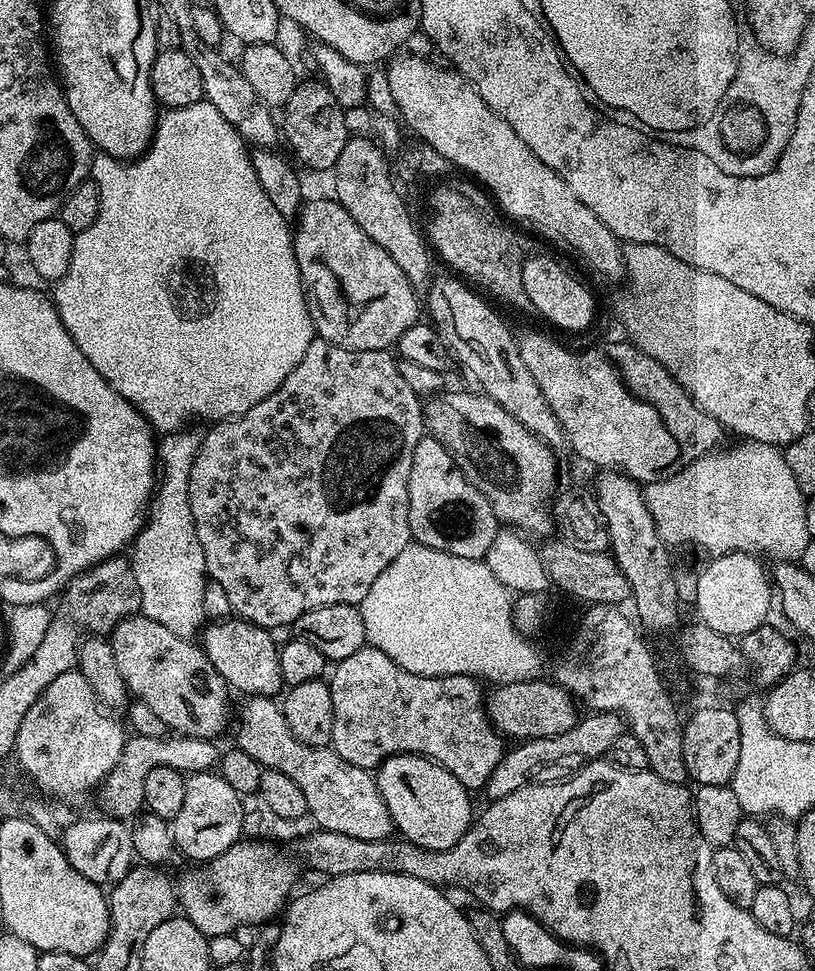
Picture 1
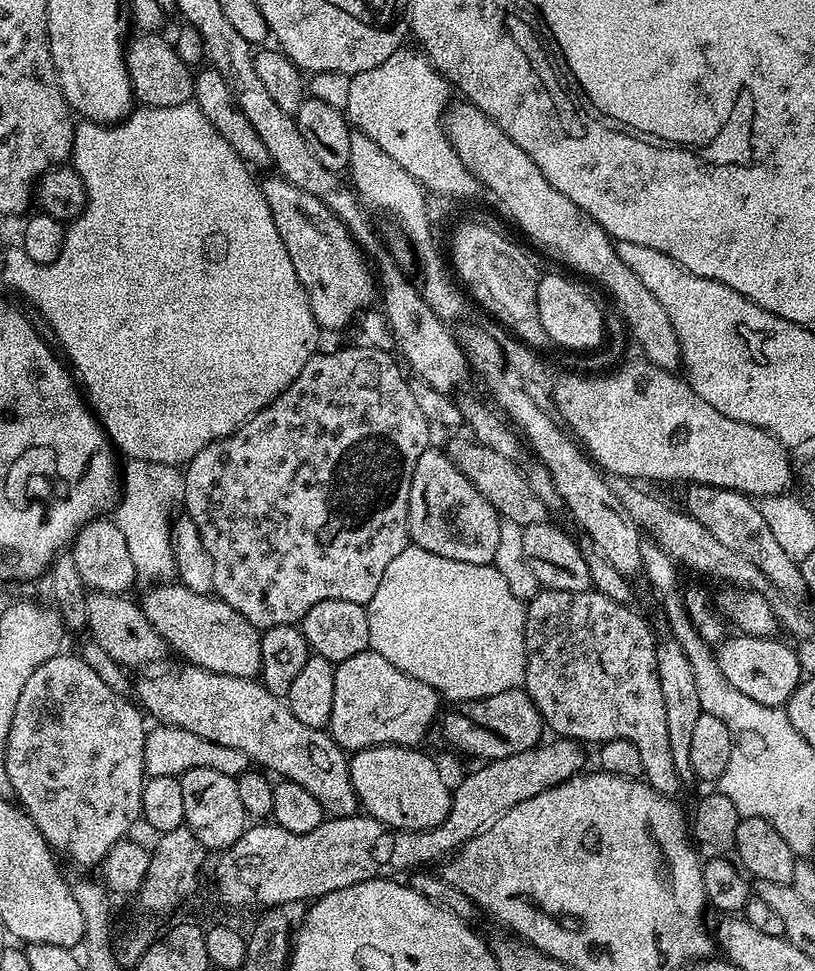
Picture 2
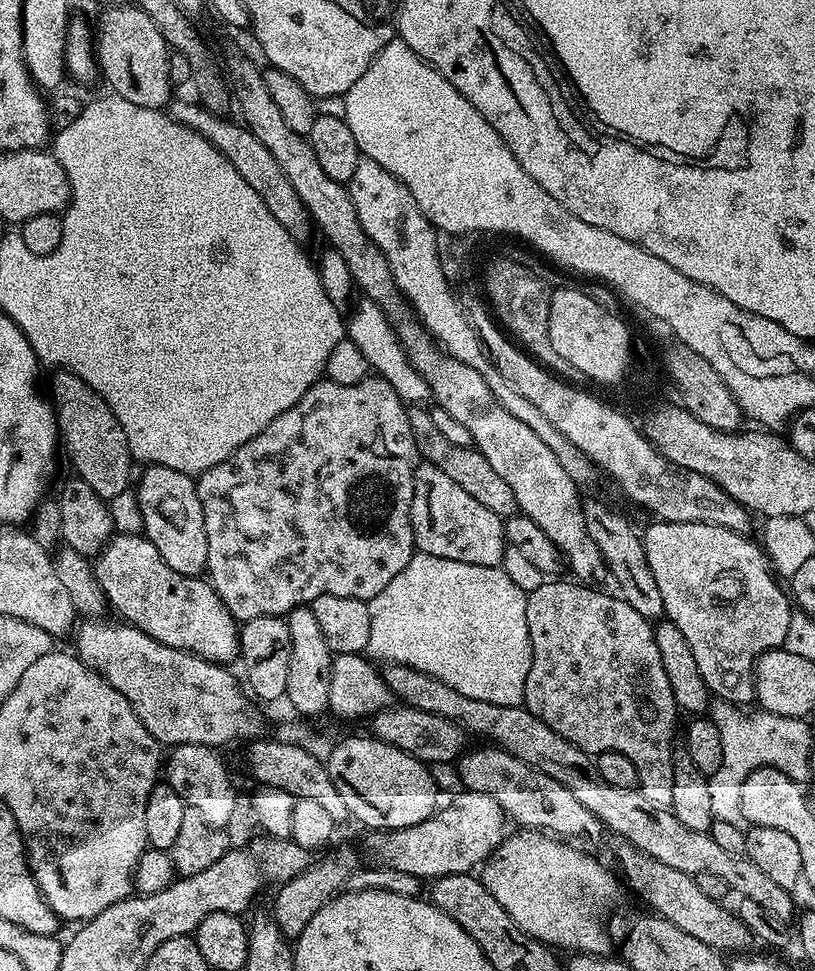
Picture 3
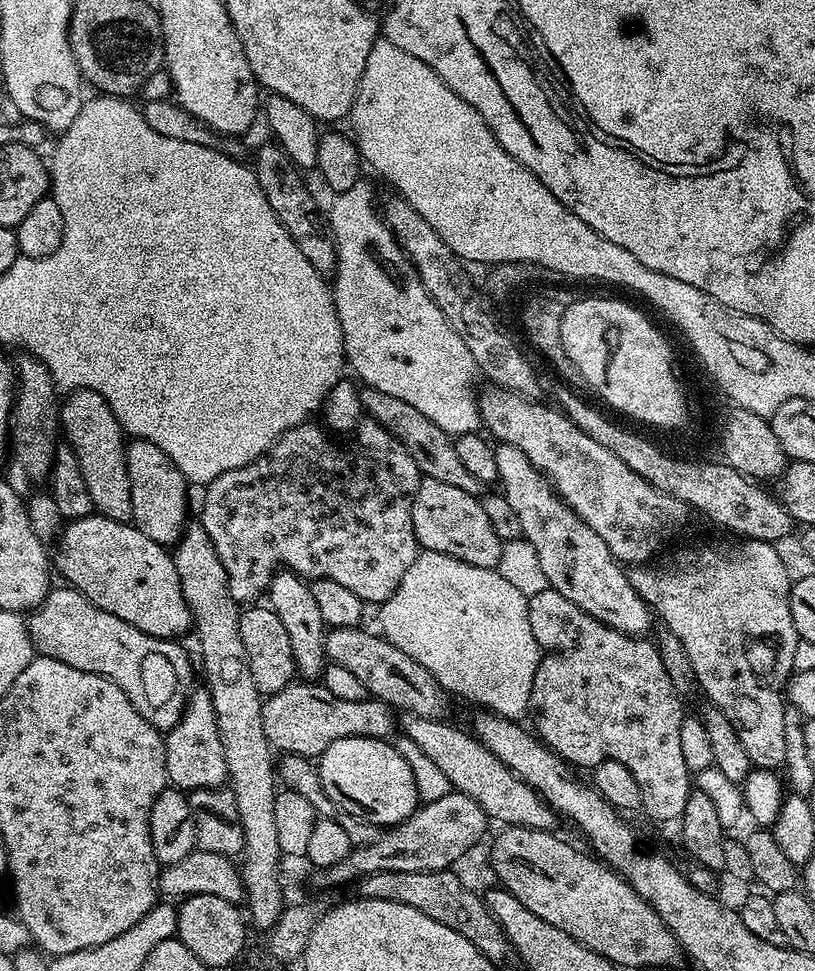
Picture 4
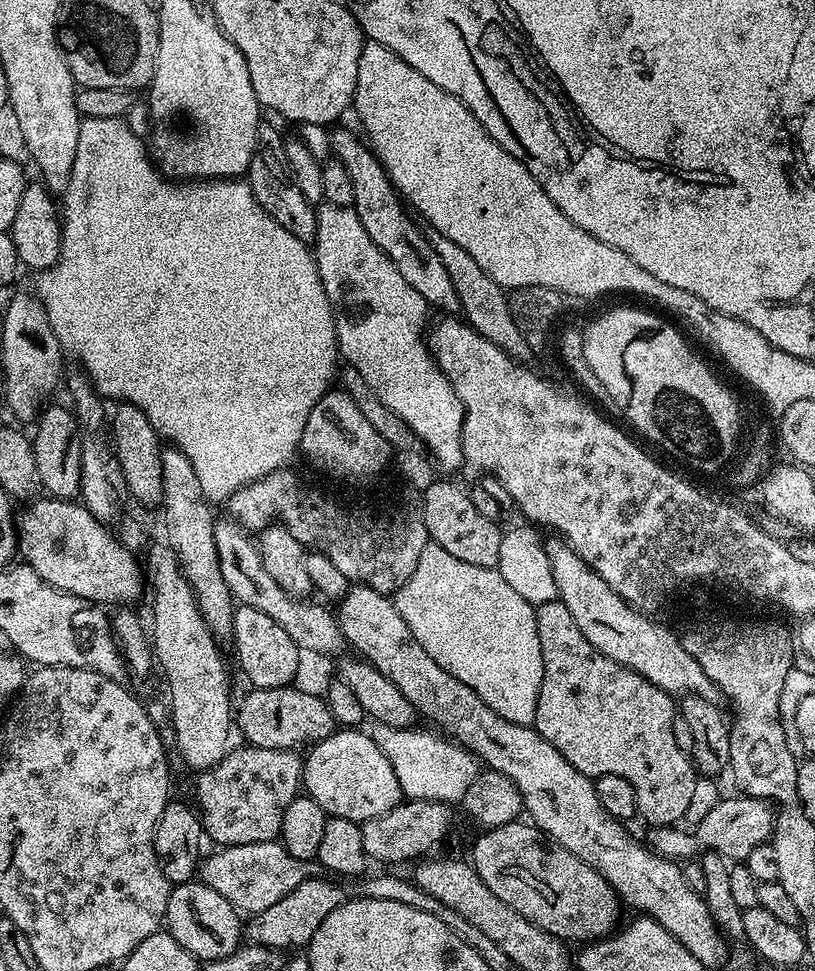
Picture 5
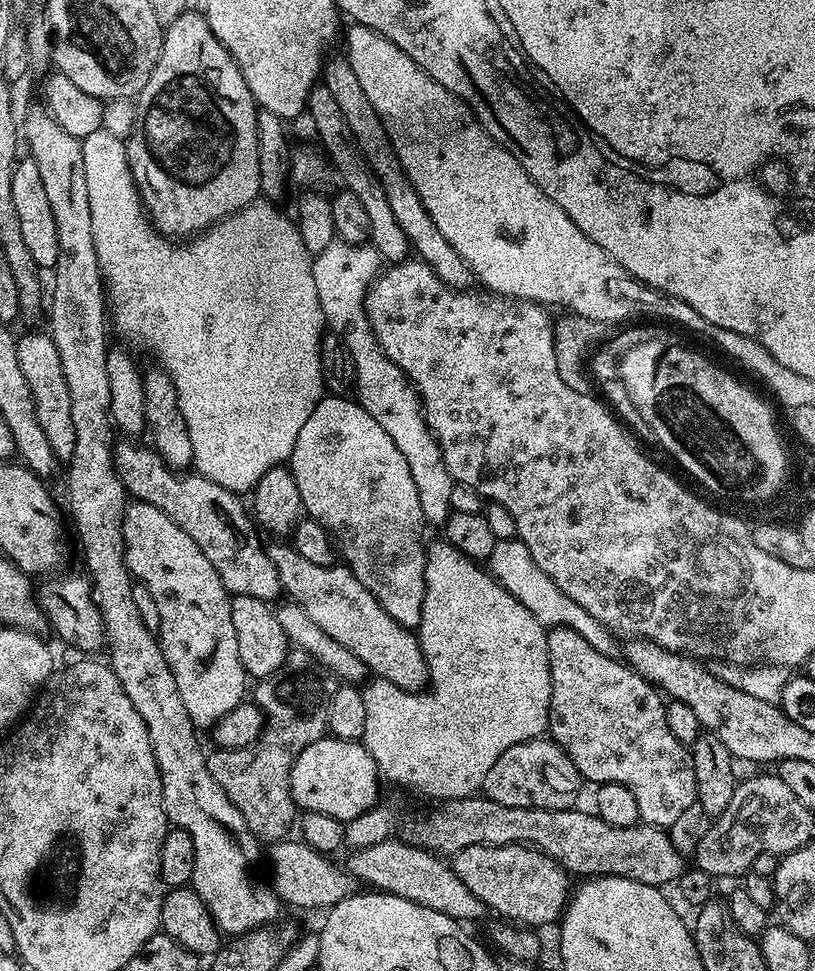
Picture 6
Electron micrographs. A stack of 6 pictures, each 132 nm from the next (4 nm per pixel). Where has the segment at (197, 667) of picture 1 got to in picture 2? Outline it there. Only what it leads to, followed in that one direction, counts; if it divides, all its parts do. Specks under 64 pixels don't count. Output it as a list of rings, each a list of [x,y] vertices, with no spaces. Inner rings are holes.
[[[93,591],[86,602],[86,632],[87,635],[92,635],[89,636],[91,643],[102,646],[102,650],[106,650],[106,654],[110,654],[114,662],[123,664],[128,670],[140,670],[163,661],[166,645],[156,628],[150,626],[150,618],[146,618],[139,603],[135,599],[127,600],[128,598],[127,595],[114,592]]]

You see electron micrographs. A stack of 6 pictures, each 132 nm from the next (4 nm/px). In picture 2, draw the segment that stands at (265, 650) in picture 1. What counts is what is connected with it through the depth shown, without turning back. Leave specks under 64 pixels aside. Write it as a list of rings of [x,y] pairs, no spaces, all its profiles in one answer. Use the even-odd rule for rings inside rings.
[[[160,582],[149,588],[152,589],[144,597],[139,597],[139,606],[171,651],[173,648],[197,668],[247,680],[259,677],[261,629],[242,618],[238,610],[215,595],[194,594],[194,590],[179,582]]]

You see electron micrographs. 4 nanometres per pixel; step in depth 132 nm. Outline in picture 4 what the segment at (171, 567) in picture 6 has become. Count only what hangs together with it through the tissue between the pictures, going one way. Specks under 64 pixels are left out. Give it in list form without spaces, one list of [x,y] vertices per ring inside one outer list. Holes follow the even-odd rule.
[[[206,690],[193,691],[179,722],[167,729],[164,753],[169,781],[181,790],[219,788],[228,779],[226,754],[222,754],[222,738],[218,734],[216,715],[210,694]]]

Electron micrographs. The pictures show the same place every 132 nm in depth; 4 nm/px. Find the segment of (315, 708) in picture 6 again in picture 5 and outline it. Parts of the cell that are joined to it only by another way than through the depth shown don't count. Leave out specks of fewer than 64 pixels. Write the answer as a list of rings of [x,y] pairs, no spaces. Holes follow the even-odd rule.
[[[233,747],[212,768],[203,769],[196,780],[198,815],[213,845],[249,844],[276,840],[286,806],[302,788],[302,756],[286,748]]]

